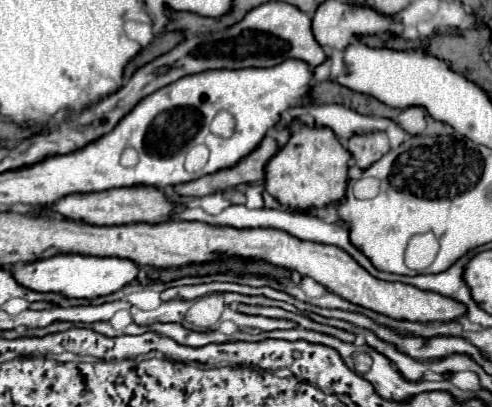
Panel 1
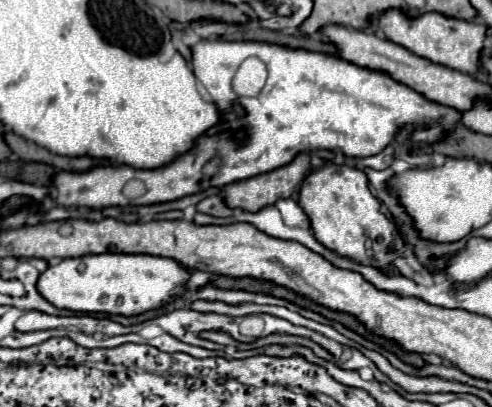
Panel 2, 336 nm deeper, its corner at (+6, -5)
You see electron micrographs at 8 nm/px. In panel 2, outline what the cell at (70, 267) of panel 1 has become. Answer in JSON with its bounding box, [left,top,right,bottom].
[37,253,189,315]

